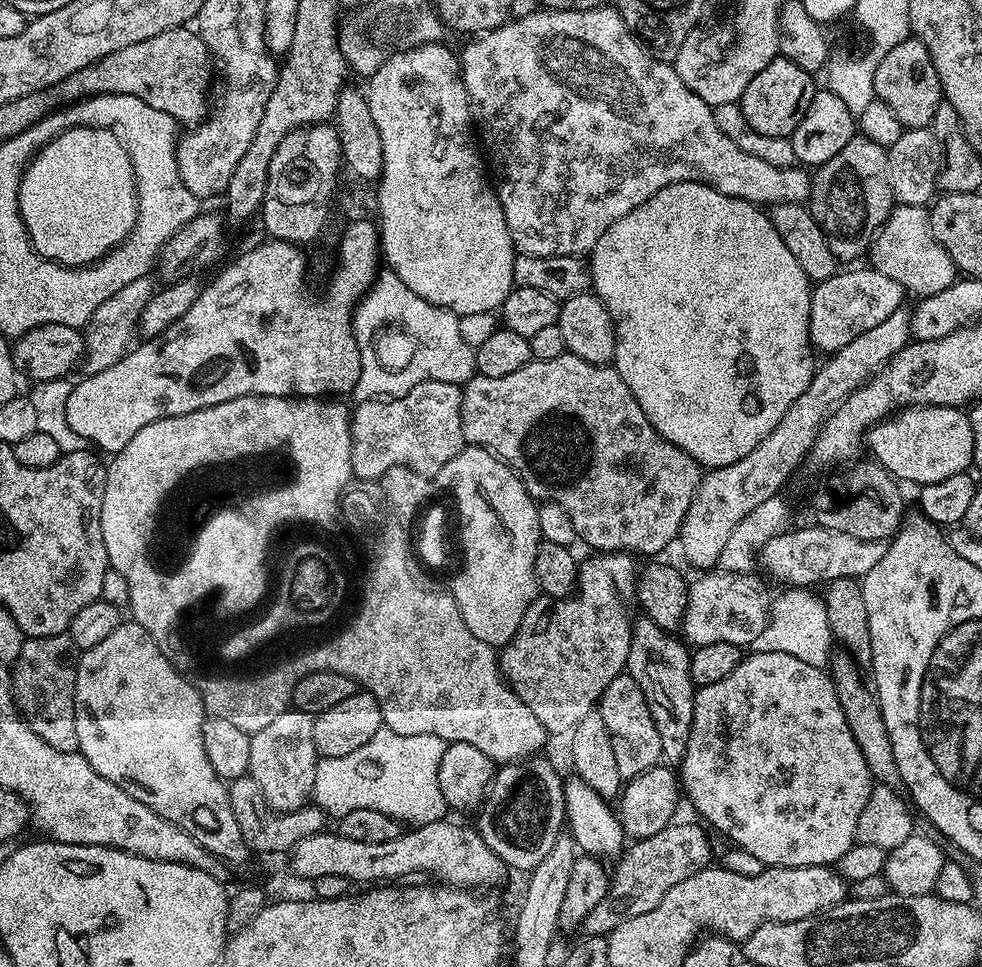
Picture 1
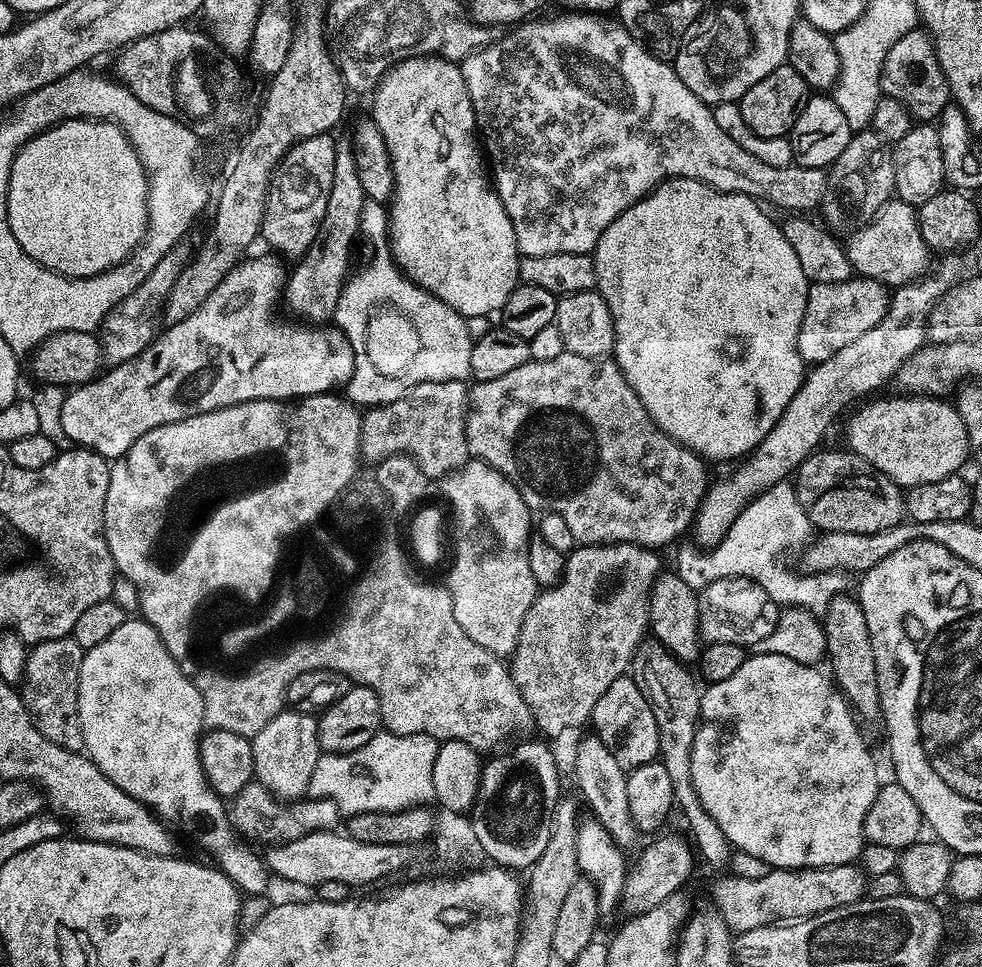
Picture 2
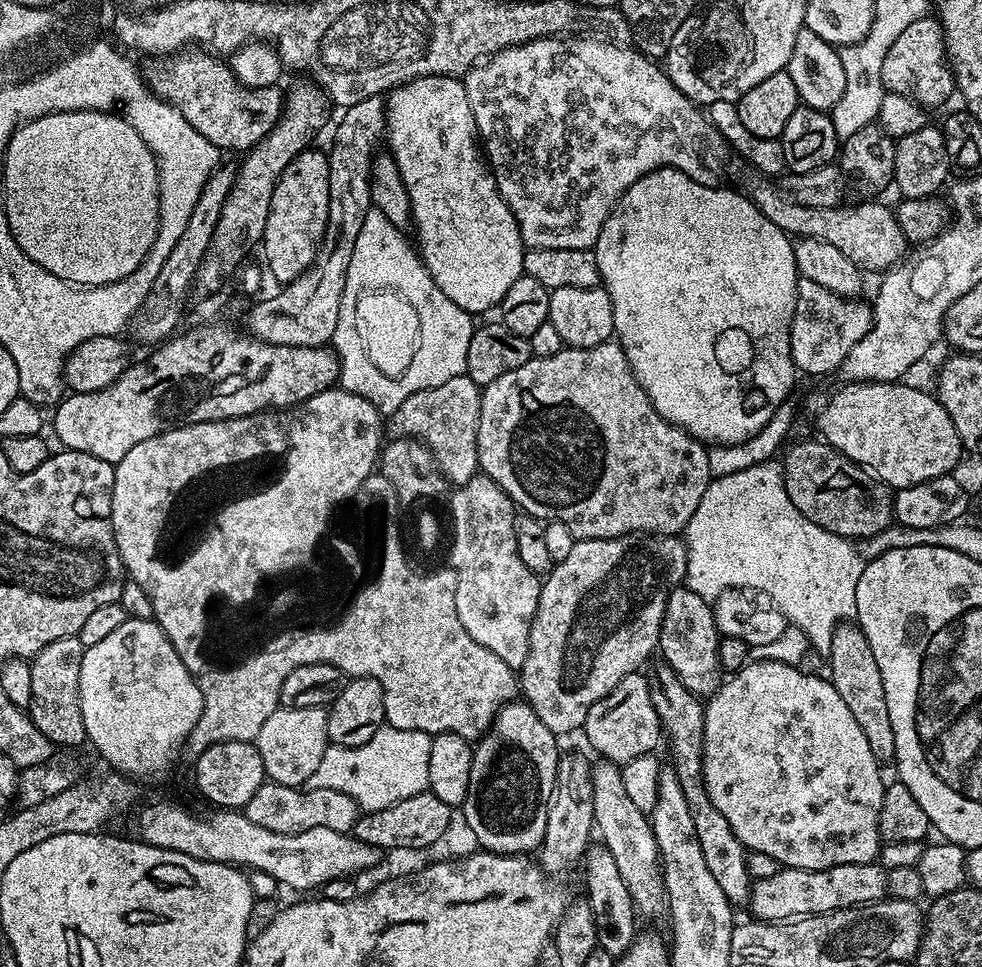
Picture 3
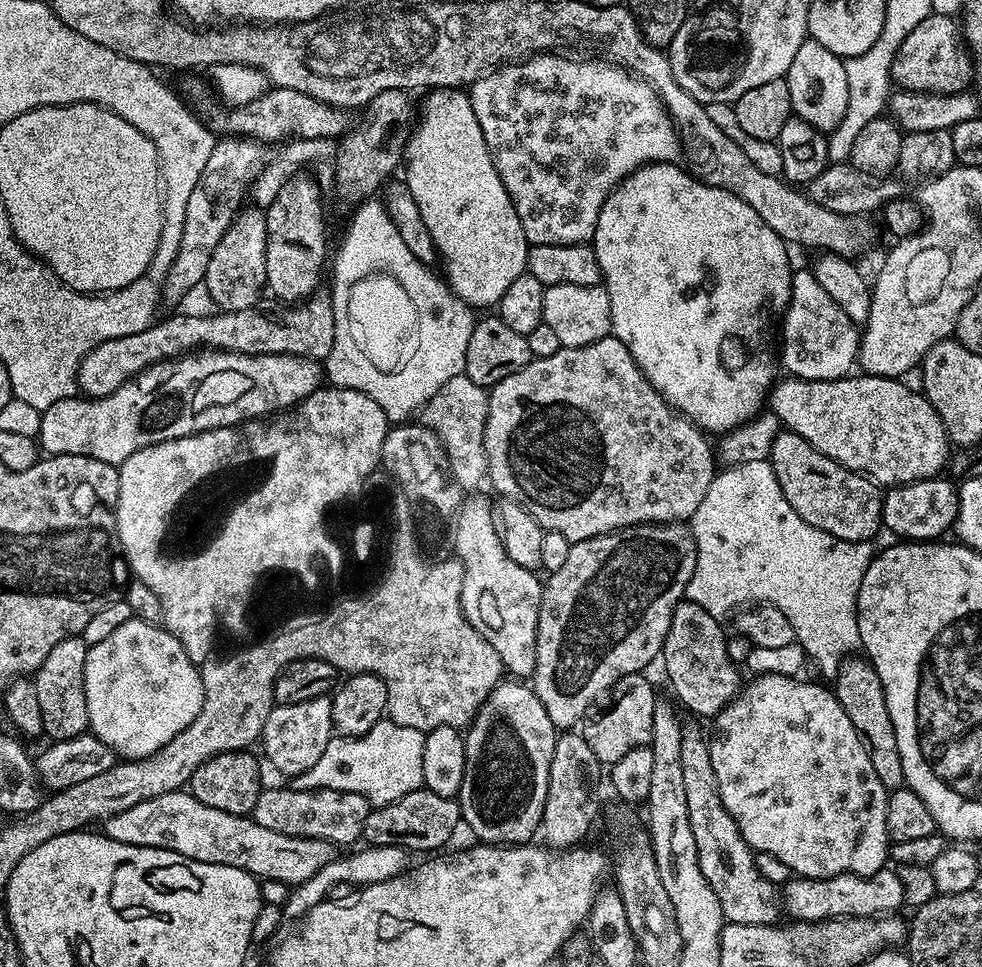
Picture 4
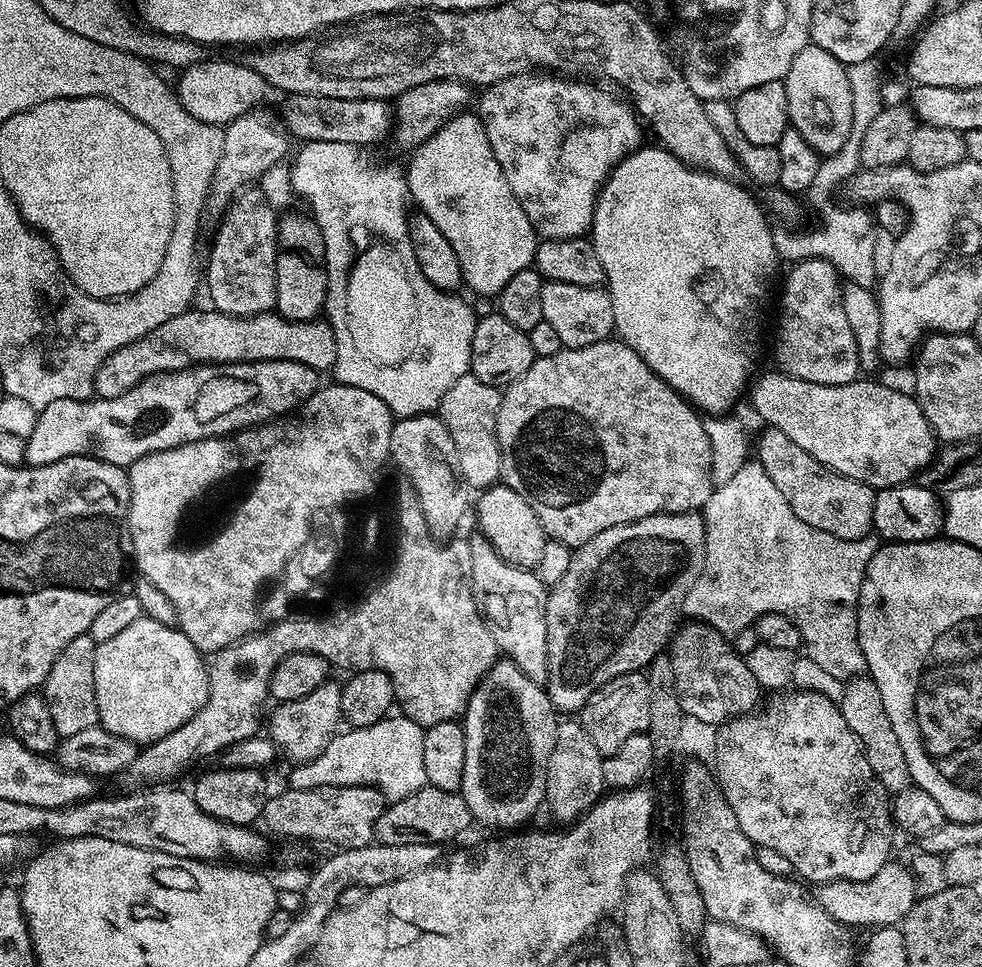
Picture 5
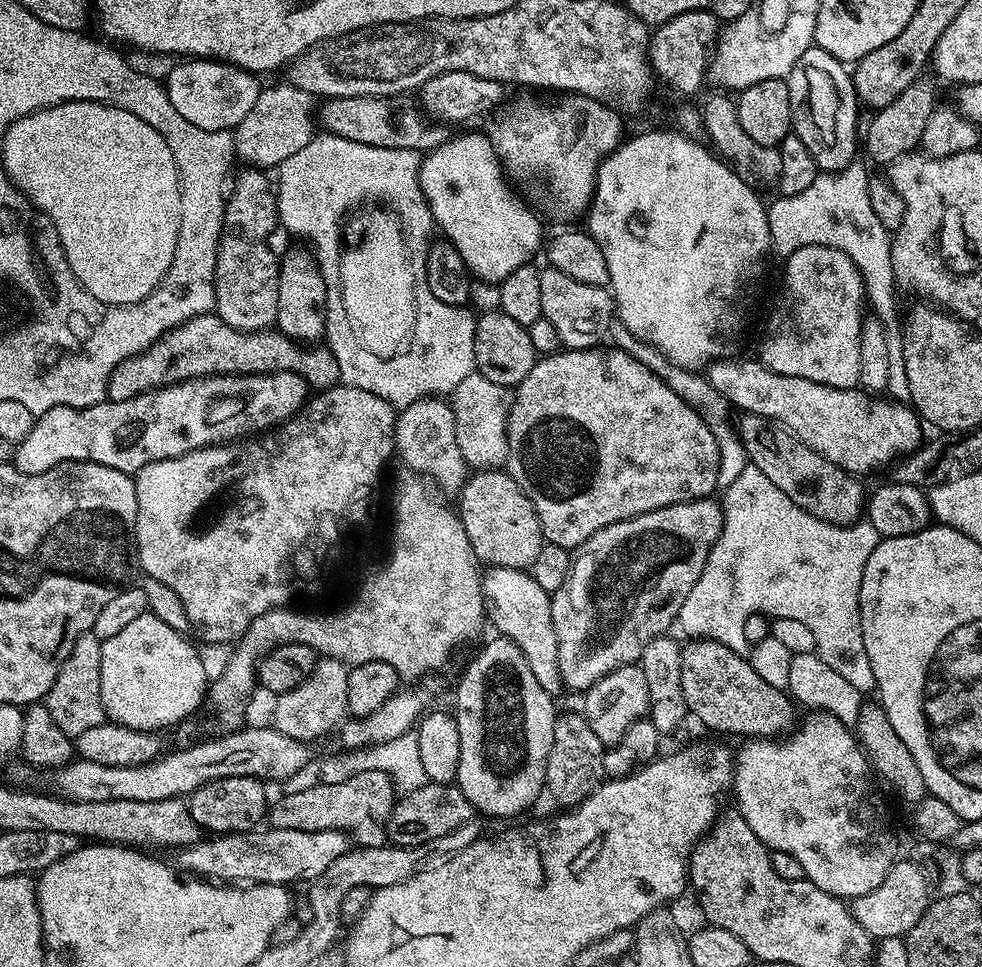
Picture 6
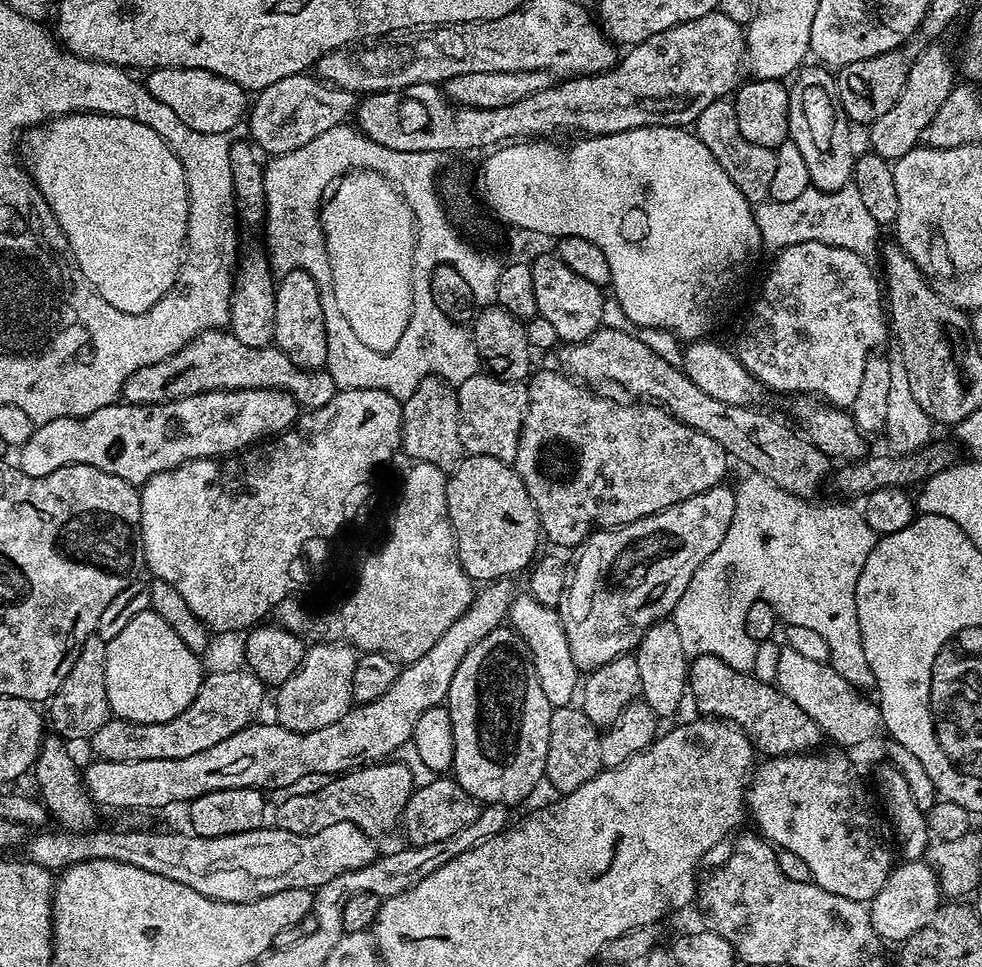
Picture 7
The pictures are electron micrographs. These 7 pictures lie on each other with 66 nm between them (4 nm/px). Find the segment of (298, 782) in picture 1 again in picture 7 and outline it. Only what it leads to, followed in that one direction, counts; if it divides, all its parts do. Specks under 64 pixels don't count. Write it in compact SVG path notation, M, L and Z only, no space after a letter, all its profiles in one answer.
M316 642L305 651L302 666L285 684L279 685L275 719L286 730L309 732L322 730L330 722L338 722L353 707L352 683L358 653L343 642Z

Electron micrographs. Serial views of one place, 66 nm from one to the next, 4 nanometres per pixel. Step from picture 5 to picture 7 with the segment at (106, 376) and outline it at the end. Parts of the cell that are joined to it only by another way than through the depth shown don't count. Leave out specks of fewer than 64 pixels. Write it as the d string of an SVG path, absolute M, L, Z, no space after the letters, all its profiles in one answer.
M209 330L200 336L195 336L185 348L178 350L170 358L132 373L124 384L122 396L130 404L165 404L171 400L190 398L194 394L203 392L234 392L236 390L254 390L255 388L278 388L289 392L296 399L297 405L308 410L326 406L326 402L330 402L330 398L334 398L338 391L334 378L328 371L305 370L294 366L294 362L290 362L290 358L286 358L286 354L281 348L246 346L245 343L232 336L228 330Z

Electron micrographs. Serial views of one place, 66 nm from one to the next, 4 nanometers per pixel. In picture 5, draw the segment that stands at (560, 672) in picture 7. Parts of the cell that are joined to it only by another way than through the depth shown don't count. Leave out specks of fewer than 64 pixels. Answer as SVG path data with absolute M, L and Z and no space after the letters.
M473 539L471 546L472 592L497 649L514 661L526 678L535 684L547 685L546 602L549 589L536 577L535 571L519 568L502 559L488 540Z

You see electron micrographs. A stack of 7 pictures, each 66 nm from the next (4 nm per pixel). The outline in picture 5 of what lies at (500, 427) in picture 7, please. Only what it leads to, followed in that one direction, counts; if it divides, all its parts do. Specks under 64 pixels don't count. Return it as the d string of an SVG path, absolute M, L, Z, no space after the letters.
M474 375L458 378L440 399L438 415L450 430L458 450L460 475L469 489L483 490L500 480L500 451L496 437L496 415L502 392L497 385L487 384Z

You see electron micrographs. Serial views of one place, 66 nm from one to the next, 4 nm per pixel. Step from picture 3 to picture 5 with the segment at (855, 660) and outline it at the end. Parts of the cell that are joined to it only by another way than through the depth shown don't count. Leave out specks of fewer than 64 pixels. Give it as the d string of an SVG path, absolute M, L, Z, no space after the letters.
M857 676L855 680L845 683L844 696L839 701L842 718L846 718L846 726L854 730L866 758L870 762L870 770L882 782L884 789L895 794L913 787L910 766L906 766L906 754L902 754L902 746L894 735L894 726L890 726L890 717L886 714L886 706L882 702L882 693L873 682L871 676Z

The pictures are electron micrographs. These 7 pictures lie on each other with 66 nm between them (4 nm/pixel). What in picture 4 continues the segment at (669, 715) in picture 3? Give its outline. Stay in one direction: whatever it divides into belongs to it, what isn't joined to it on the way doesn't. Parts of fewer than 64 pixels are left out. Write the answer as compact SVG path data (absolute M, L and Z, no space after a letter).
M692 730L685 731L682 738L682 779L686 807L690 809L690 830L694 830L694 846L698 846L698 866L702 866L706 882L710 882L710 890L718 896L725 921L750 926L777 923L782 916L777 885L762 878L756 865L756 853L742 838L730 810L722 806L707 739Z

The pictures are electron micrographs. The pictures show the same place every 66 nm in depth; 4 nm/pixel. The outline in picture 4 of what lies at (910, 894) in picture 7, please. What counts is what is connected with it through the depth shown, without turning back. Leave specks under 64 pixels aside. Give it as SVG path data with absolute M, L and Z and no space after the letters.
M885 866L872 876L856 876L853 872L830 878L793 878L783 885L782 908L793 921L835 920L838 916L883 916L903 909L904 891L899 871Z

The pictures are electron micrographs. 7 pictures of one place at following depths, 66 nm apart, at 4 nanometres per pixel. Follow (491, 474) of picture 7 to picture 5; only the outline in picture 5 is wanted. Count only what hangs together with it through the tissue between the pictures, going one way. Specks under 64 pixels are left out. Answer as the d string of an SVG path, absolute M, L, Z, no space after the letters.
M497 482L479 493L480 501L475 501L476 520L480 523L479 535L494 546L496 553L506 562L519 568L535 569L542 546L546 546L548 537L542 530L542 522L538 522L538 514L530 510L526 498L514 490L510 490L503 482Z

